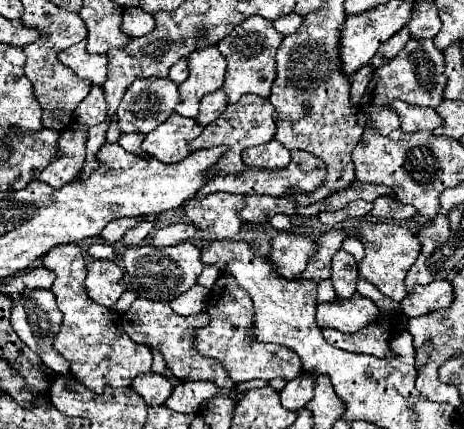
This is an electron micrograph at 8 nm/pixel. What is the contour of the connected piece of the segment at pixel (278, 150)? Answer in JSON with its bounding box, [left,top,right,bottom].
[243,141,291,169]

